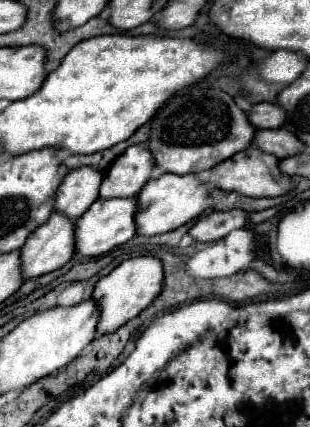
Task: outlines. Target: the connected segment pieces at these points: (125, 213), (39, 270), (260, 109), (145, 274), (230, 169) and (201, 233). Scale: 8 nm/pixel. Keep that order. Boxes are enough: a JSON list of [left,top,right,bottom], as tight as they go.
[[76,198,138,258],[22,212,74,278],[248,102,286,130],[94,256,164,334],[210,148,294,198],[188,210,250,242]]

